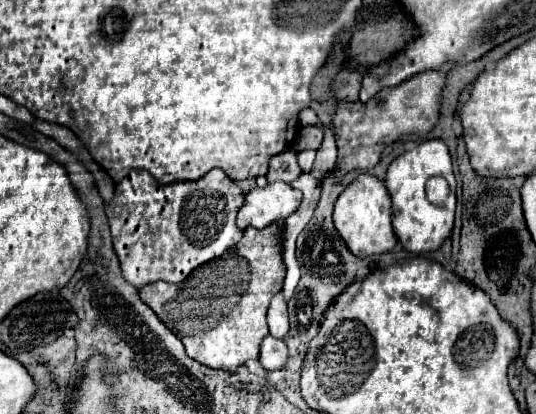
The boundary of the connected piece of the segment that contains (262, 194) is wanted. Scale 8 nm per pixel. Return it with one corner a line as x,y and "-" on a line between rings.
273,182
265,188
255,186
245,194
245,202
237,212
237,228
263,228
273,222
283,222
297,212
303,194
285,182

